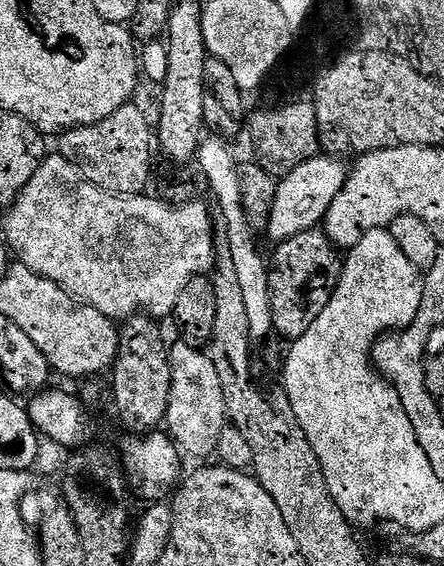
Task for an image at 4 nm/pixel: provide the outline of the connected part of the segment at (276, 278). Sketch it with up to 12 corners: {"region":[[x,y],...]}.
{"region":[[320,228],[268,266],[272,324],[295,340],[322,316],[344,267]]}

